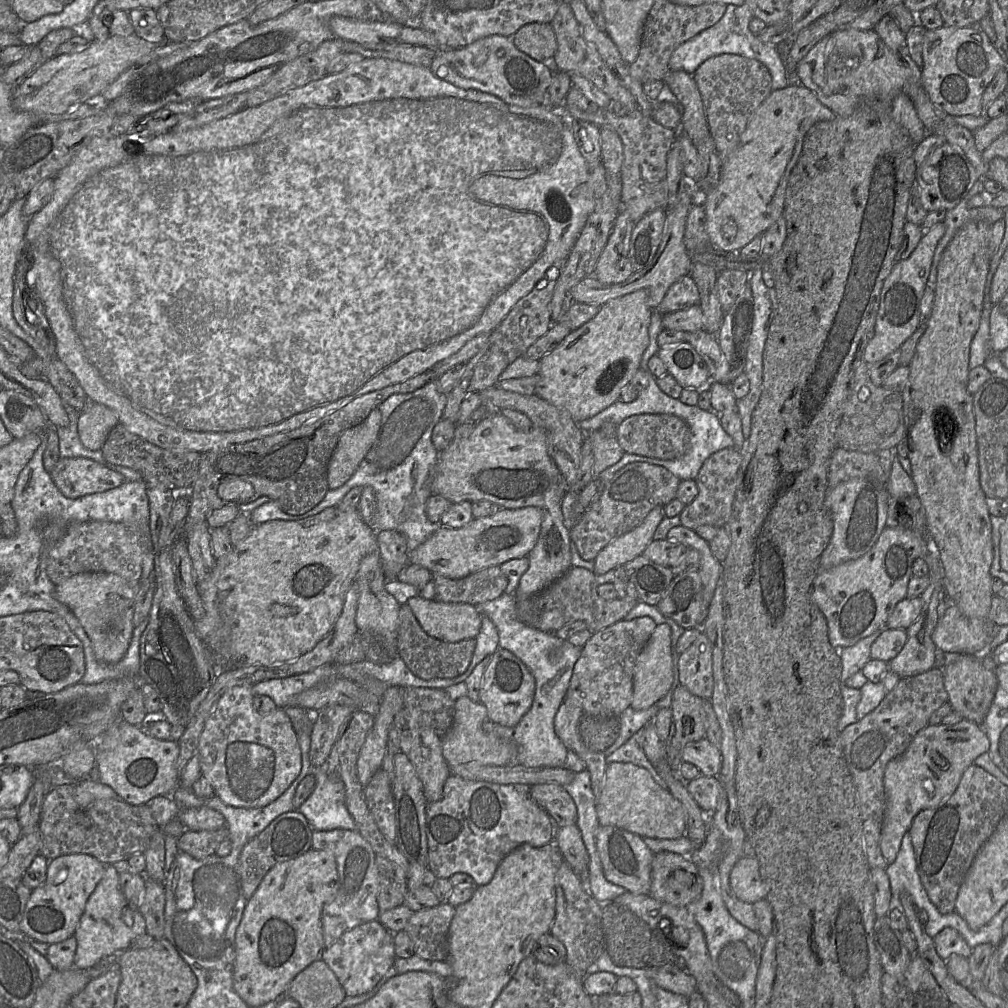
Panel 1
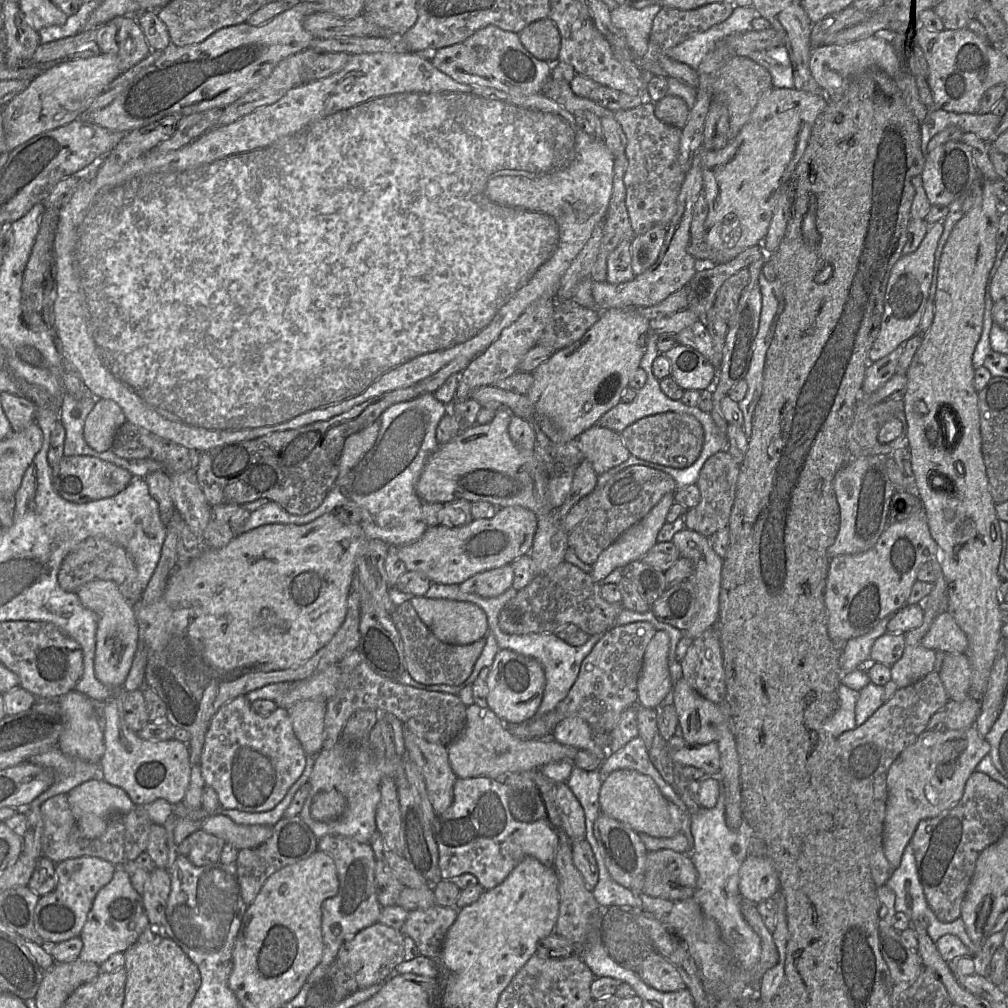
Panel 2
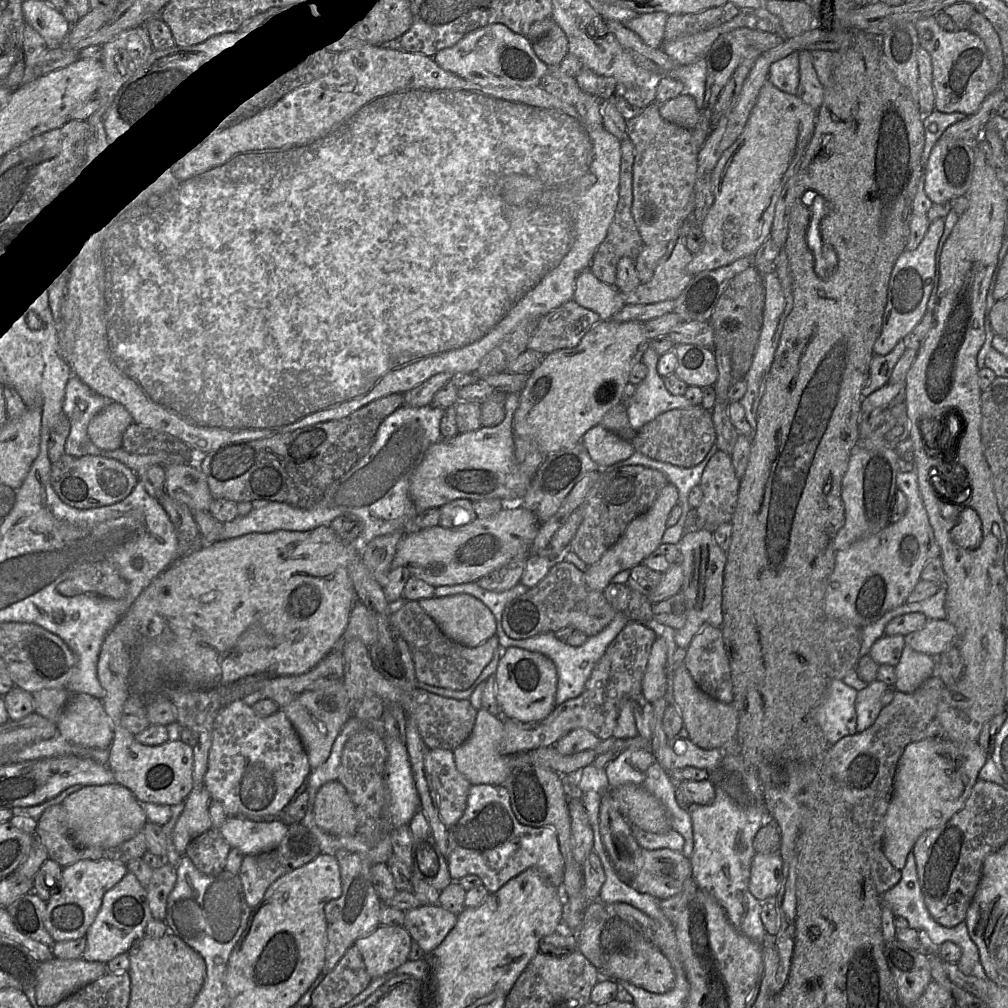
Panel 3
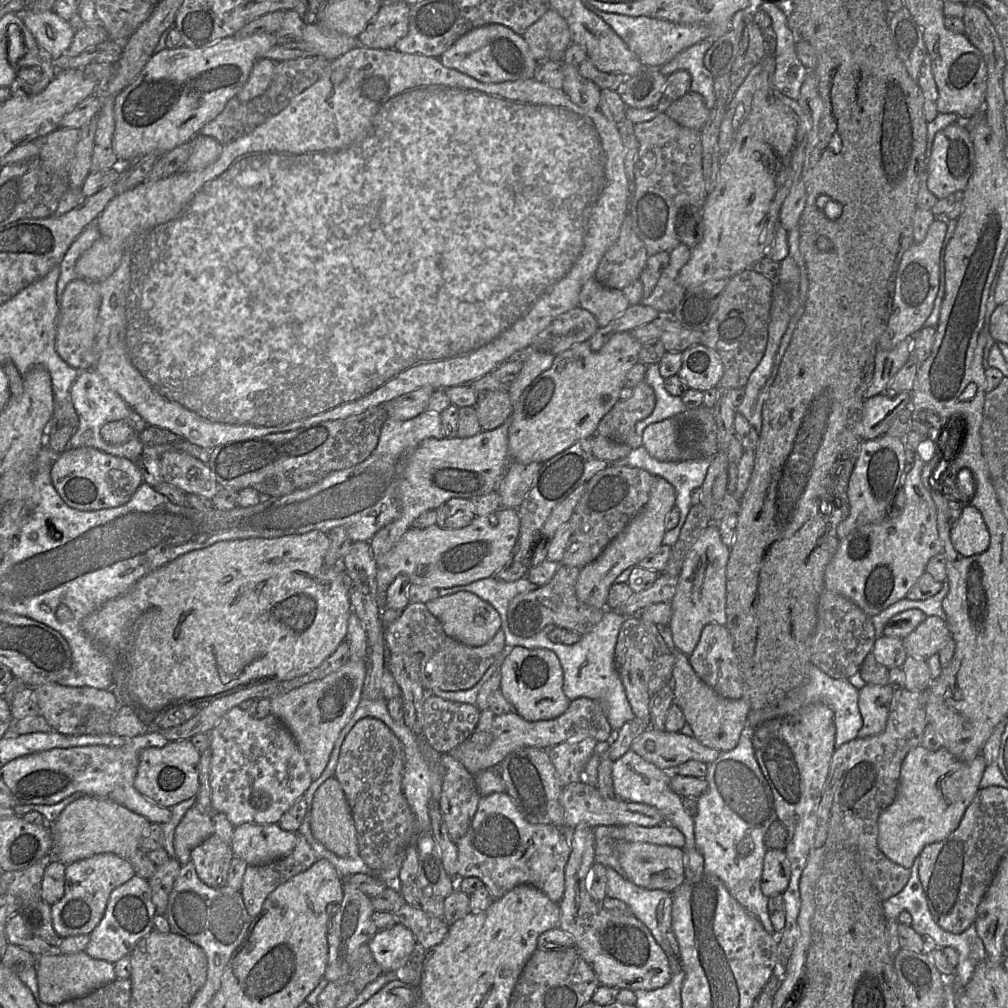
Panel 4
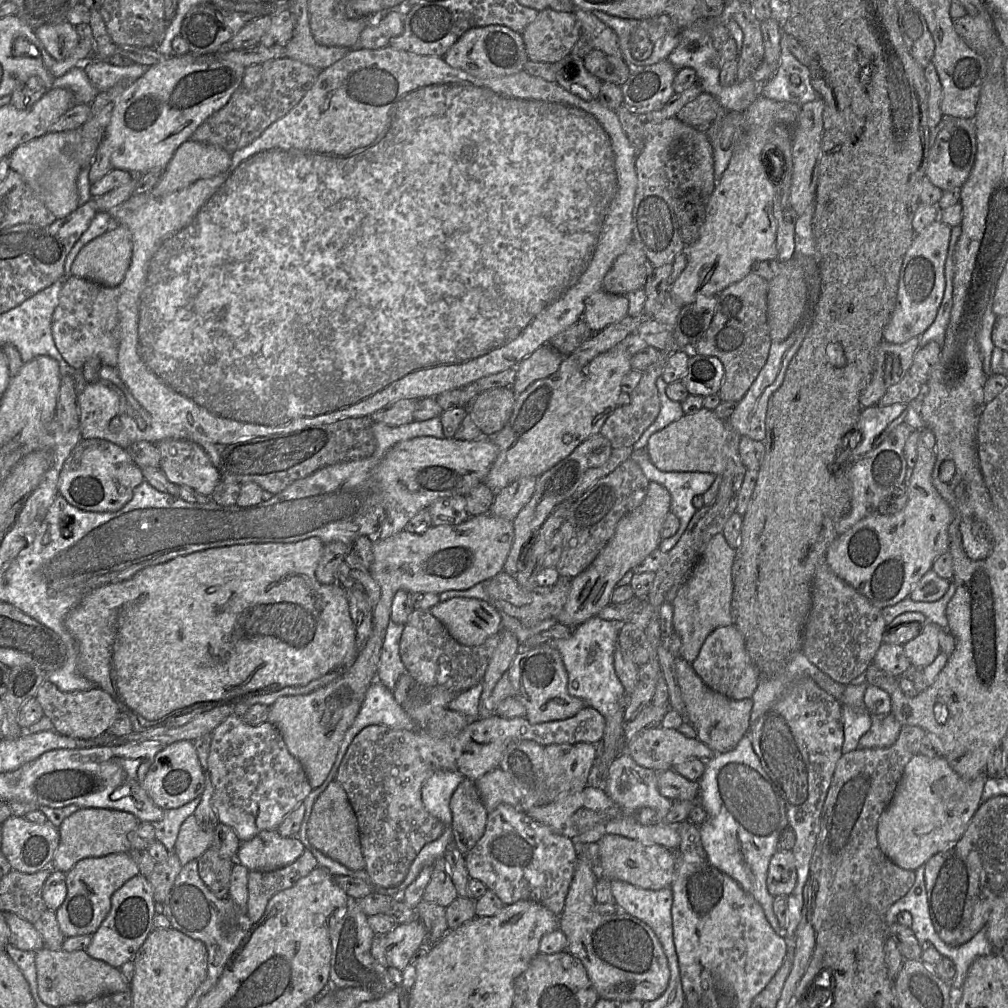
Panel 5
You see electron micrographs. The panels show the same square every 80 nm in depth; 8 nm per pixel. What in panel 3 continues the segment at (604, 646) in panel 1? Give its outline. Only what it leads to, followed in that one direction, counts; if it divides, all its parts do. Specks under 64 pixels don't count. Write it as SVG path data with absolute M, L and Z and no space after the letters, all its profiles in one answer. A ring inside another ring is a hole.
M628 621L612 640L604 655L594 666L585 689L577 698L560 705L544 719L523 723L502 717L504 739L500 747L503 755L515 755L541 747L554 746L561 738L576 729L586 729L601 741L612 737L621 703L642 693L642 679L647 666L656 633L637 621Z

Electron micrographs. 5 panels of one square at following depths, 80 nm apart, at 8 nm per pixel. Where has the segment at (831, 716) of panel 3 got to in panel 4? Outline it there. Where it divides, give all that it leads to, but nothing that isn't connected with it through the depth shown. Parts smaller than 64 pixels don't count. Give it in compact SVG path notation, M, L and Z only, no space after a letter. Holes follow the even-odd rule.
M810 662L805 669L805 682L799 687L793 689L776 705L760 710L750 710L747 718L747 725L750 730L755 730L765 721L792 715L804 706L821 702L830 707L834 712L836 727L835 747L837 749L844 743L857 738L858 732L863 725L863 719L858 704L859 692L860 690L853 686L848 680L832 678Z

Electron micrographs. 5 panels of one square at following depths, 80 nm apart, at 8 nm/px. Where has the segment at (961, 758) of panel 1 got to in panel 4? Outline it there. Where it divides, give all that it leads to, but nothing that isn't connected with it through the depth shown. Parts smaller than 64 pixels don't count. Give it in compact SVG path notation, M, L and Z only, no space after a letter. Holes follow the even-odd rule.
M922 745L904 758L897 795L878 818L878 847L892 862L910 869L923 848L949 836L980 789L986 768L982 754L970 762L956 759L944 746L930 751Z

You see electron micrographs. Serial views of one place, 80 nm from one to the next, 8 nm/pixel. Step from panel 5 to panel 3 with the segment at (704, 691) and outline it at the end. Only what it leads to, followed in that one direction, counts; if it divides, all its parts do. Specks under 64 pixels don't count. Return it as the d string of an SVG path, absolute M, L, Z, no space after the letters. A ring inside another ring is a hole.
M682 663L673 673L673 703L678 708L688 739L702 749L722 750L736 740L738 711L733 703L722 703L704 693L695 683L688 669Z

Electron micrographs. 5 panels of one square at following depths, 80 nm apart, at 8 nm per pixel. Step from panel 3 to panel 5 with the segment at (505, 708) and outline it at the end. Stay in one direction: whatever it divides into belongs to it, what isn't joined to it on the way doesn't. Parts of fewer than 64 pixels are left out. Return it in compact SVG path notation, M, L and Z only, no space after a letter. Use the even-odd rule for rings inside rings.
M548 645L518 651L507 671L517 698L525 708L531 724L565 720L576 715L587 704L568 693L568 674L558 650Z

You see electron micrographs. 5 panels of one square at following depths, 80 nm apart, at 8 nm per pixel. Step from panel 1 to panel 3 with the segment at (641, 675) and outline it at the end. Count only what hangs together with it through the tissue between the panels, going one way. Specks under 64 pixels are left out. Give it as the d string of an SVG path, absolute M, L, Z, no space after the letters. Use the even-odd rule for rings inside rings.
M657 637L642 679L642 694L651 704L662 698L667 691L667 645L663 638Z

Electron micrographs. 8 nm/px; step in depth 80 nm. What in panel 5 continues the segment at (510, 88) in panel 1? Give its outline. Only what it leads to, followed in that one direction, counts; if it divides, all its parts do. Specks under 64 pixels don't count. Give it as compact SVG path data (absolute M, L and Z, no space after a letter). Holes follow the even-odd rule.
M504 25L472 27L465 31L442 56L454 68L480 78L515 74L524 69L529 60L522 34Z

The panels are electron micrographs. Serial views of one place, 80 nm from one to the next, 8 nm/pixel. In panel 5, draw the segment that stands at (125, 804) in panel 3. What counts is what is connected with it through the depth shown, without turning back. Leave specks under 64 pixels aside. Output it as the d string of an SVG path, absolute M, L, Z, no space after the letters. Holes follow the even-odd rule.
M80 808L66 817L59 828L60 841L51 863L52 870L67 873L78 861L131 850L128 834L140 821L132 813L109 808Z

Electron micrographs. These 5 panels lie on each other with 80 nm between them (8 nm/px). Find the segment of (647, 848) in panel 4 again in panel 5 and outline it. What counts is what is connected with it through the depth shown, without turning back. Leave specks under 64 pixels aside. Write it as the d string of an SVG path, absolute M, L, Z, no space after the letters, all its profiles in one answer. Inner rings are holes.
M607 834L597 841L600 862L594 872L597 878L619 880L650 890L670 887L674 878L676 853L659 845L647 845L623 836Z

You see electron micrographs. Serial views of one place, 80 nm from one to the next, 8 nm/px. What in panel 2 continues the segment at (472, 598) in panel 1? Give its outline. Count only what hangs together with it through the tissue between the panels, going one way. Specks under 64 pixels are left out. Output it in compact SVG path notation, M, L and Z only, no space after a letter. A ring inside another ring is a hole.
M509 564L475 574L460 583L459 588L464 593L491 598L499 596L511 588L513 578L514 572Z

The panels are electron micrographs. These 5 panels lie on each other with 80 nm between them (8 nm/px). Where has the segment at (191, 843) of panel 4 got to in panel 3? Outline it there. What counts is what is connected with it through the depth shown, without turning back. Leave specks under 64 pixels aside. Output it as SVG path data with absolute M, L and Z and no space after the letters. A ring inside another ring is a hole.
M194 785L186 799L184 809L173 829L173 844L180 855L197 836L212 828L209 815L211 795L205 786Z

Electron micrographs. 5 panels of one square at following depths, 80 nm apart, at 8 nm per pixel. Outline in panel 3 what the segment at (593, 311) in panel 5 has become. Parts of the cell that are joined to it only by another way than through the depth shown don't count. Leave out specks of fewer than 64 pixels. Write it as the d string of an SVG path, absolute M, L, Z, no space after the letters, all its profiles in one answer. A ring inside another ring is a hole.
M590 270L578 275L573 299L580 306L597 313L601 321L612 319L625 306L621 291L599 281Z

